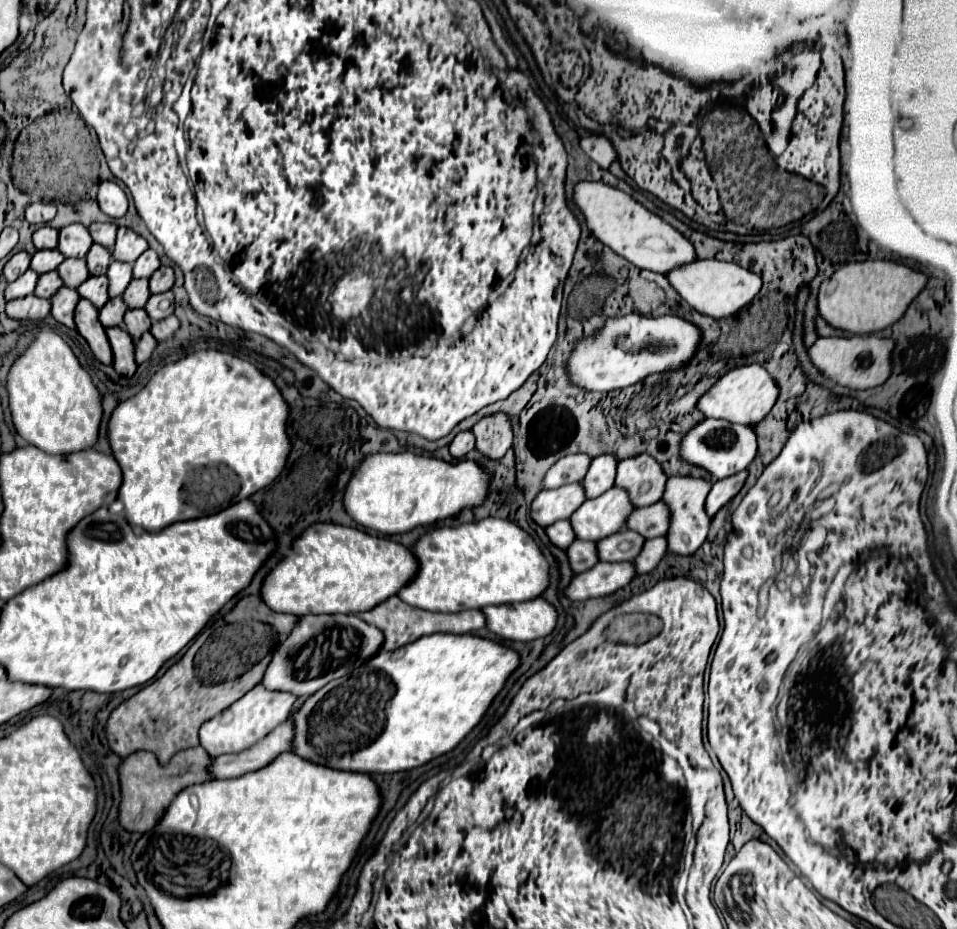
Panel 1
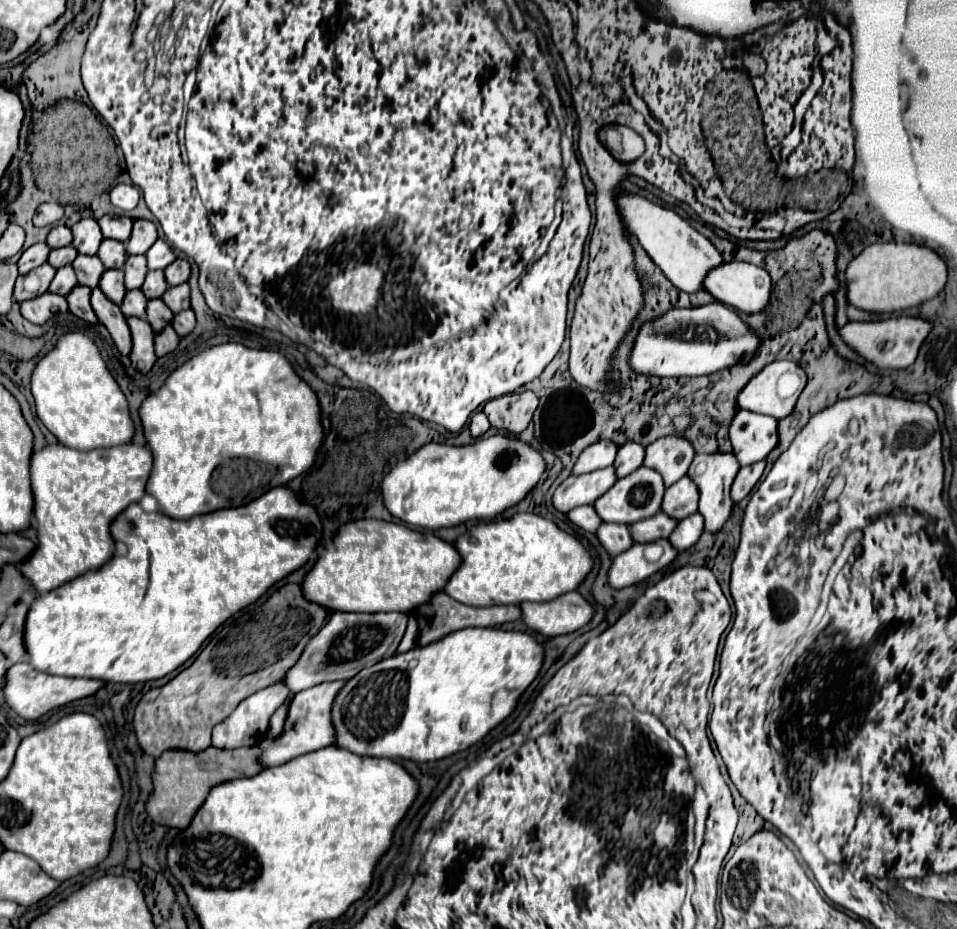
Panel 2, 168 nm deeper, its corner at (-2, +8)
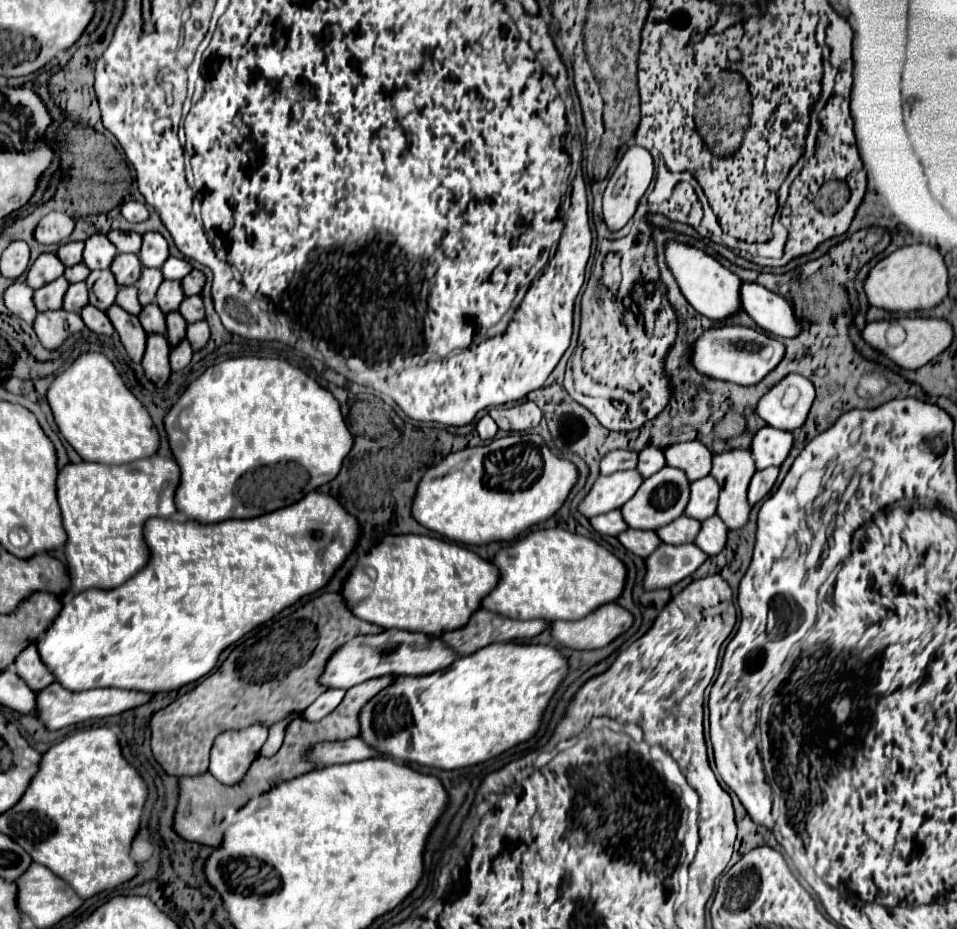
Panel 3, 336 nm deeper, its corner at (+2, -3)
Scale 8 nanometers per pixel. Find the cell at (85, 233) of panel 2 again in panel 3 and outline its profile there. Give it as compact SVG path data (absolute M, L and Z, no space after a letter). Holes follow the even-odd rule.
M93 234L85 242L83 262L87 264L87 268L93 268L93 270L109 268L115 256L117 256L117 248L105 234Z

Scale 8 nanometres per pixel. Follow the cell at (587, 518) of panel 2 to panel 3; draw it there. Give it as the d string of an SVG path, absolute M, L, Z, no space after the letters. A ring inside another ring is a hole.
M613 510L613 512L607 512L607 514L601 514L601 516L595 516L591 518L591 524L597 532L601 534L611 534L611 536L617 536L625 530L629 530L629 526L625 524L623 516L619 510Z

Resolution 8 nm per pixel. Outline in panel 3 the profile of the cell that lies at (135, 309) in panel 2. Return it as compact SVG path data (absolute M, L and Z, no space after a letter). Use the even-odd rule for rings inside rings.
M157 304L145 306L139 320L149 334L165 334L165 314L157 308Z

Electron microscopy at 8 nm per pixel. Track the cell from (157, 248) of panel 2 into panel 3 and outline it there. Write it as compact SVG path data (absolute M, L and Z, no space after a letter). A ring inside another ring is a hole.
M171 256L161 268L161 272L167 280L183 280L191 270L193 270L193 266L187 260L181 260L175 256Z

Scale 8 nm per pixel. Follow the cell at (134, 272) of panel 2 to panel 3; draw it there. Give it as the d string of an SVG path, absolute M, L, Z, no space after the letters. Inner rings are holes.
M145 268L139 282L135 284L137 290L139 290L139 300L141 304L153 304L155 302L155 294L157 294L157 288L161 286L165 278L161 276L161 270L159 268Z

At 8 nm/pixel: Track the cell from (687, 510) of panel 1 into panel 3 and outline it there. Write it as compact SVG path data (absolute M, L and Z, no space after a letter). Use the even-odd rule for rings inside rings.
M749 448L729 450L713 458L711 476L721 482L717 516L725 520L729 530L743 528L749 520L753 506L747 502L747 488L753 472L757 472L757 466Z

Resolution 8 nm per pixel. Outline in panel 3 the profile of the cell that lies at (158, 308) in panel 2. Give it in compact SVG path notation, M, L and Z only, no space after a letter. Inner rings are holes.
M179 312L167 314L167 330L169 330L167 338L169 338L171 346L177 346L185 338L185 328L187 328L187 322Z

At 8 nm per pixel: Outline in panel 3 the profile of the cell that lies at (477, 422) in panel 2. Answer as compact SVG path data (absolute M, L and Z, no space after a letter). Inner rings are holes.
M483 416L481 420L479 420L479 424L477 424L477 432L479 432L479 436L483 438L483 440L493 440L495 438L495 434L497 434L497 424L495 424L495 420L491 418L491 416Z

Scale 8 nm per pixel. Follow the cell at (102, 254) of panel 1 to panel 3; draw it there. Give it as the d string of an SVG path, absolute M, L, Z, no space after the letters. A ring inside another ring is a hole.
M117 254L111 264L111 270L119 286L131 286L141 278L143 264L137 254Z

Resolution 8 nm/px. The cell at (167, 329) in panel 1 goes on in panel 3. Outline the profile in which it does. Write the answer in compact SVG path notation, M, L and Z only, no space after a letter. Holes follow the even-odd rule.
M205 320L187 326L187 340L191 342L195 352L201 350L209 342L209 336L211 336L211 330L209 330L209 324Z

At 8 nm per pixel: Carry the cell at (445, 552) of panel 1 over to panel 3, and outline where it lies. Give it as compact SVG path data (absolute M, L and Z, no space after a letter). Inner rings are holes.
M545 528L529 532L525 538L519 538L513 546L501 550L493 562L501 572L501 580L499 586L483 600L483 608L515 620L533 620L533 618L543 618L547 622L581 620L591 612L595 612L599 606L619 600L627 584L627 566L613 552L609 552L605 546L597 544L591 538L561 528Z

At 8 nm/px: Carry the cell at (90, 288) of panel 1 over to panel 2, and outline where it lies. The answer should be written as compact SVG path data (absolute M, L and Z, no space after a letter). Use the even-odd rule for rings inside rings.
M107 269L101 275L99 281L99 289L105 293L105 297L109 297L113 303L121 303L123 295L125 295L125 287L123 287L123 271L121 269Z

